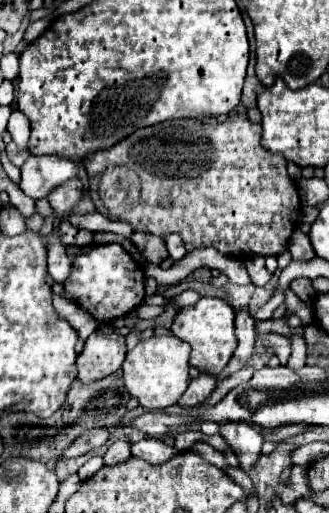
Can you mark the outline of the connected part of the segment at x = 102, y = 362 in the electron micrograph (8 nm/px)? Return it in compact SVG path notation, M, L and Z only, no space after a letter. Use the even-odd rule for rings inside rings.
M95 330L87 340L83 352L77 356L77 380L83 384L101 380L117 372L125 360L125 338L117 332L103 334Z

